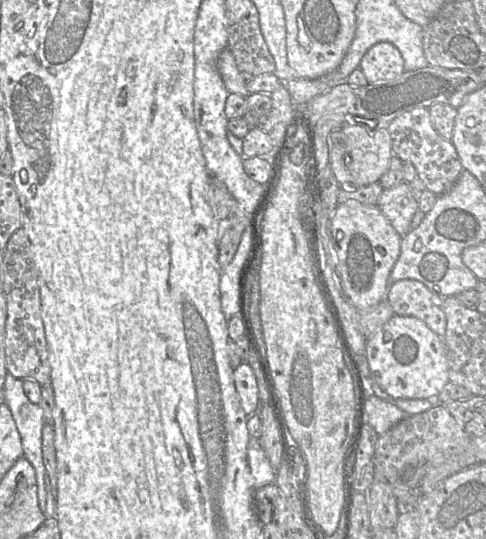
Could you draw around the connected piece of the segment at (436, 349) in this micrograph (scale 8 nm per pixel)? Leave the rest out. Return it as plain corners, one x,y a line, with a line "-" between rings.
394,315
367,341
366,358
371,377
393,399
437,397
449,382
446,348
441,337
422,320

